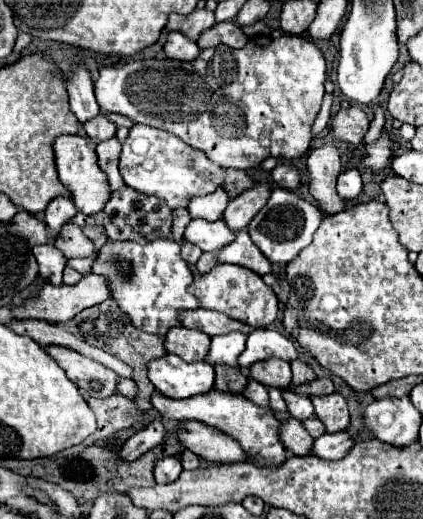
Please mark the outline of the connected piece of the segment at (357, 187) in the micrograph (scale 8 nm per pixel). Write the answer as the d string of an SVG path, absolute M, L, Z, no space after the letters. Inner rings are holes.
M349 169L345 173L339 175L337 179L337 193L343 201L351 201L355 197L359 197L363 185L361 185L361 175L357 169Z

